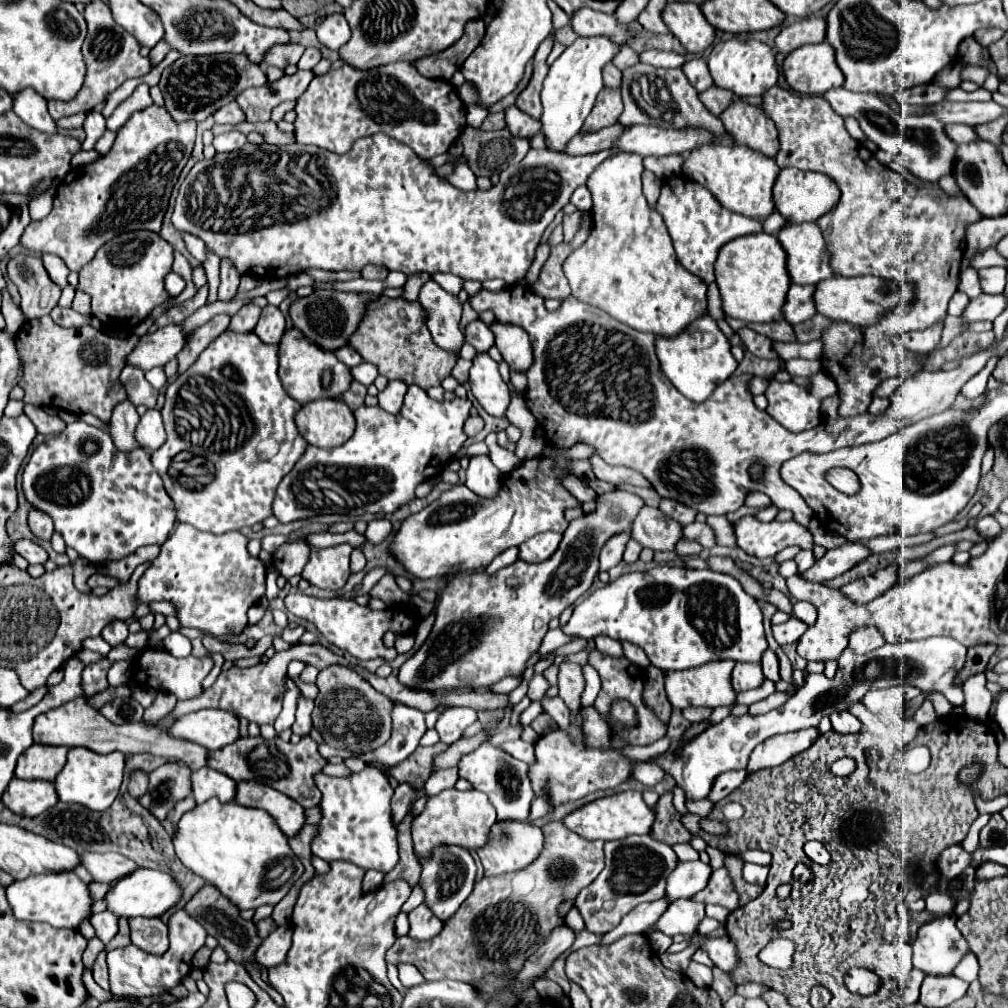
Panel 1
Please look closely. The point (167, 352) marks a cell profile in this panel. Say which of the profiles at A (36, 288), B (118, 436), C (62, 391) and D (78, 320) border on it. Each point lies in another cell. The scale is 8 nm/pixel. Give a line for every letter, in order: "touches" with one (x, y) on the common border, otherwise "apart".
A: apart
B: apart
C: touches (132, 350)
D: apart

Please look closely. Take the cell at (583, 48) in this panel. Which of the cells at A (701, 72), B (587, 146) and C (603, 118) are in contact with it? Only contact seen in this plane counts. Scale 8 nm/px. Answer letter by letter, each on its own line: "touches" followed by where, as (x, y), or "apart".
A: apart
B: touches (570, 140)
C: touches (591, 110)

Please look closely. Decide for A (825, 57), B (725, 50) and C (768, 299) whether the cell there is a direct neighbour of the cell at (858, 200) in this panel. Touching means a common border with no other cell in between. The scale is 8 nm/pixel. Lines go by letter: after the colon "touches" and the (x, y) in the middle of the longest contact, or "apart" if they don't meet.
A: touches (803, 94)
B: touches (768, 89)
C: apart

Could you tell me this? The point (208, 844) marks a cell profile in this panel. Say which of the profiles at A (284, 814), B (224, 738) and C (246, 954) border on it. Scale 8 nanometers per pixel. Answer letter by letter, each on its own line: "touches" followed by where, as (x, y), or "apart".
A: touches (266, 812)
B: apart
C: touches (224, 895)

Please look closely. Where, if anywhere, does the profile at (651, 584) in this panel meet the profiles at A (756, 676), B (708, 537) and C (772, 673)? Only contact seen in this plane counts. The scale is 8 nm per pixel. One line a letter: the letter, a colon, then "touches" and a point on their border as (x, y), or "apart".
A: touches (748, 662)
B: apart
C: touches (762, 655)

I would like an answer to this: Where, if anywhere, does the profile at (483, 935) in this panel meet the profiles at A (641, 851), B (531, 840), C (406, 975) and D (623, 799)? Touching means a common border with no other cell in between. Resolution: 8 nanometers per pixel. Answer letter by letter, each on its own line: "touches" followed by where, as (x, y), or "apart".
A: touches (598, 873)
B: touches (527, 864)
C: touches (415, 967)
D: touches (580, 834)

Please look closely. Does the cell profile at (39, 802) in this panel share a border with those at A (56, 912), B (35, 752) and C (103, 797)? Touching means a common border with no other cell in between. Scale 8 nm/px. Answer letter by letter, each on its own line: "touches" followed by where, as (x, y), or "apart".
A: apart
B: touches (32, 779)
C: touches (55, 790)

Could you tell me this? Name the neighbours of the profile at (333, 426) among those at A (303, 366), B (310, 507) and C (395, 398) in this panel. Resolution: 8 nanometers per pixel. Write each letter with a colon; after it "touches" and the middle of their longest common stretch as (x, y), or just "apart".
A: touches (321, 398)
B: touches (339, 444)
C: apart

